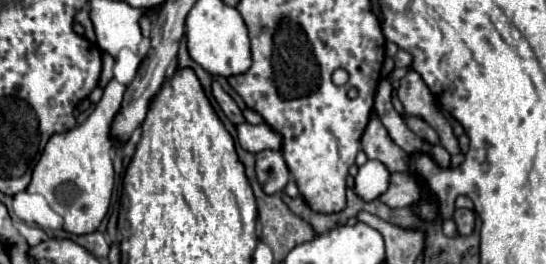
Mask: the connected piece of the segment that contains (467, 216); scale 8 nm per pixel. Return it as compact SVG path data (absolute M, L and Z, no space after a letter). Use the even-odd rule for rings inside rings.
M455 209L455 225L459 235L471 235L473 227L475 227L475 213L471 209Z

